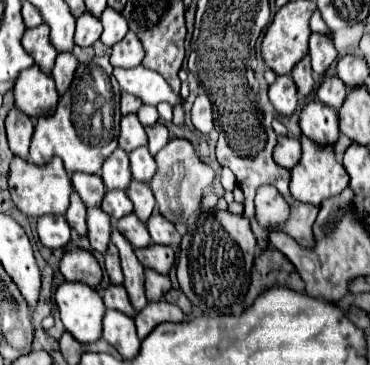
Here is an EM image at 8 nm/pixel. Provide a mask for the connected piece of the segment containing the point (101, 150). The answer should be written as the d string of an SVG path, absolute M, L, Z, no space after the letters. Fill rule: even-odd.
M106 58L106 72L100 66L86 64L84 70L78 72L78 80L60 96L56 110L48 116L40 116L34 126L34 138L30 144L28 160L34 164L46 164L52 156L60 156L64 160L64 168L68 174L80 170L88 174L98 174L102 162L114 152L118 146L118 122L120 122L120 86L112 74L112 66ZM74 90L78 90L78 126L74 120Z

